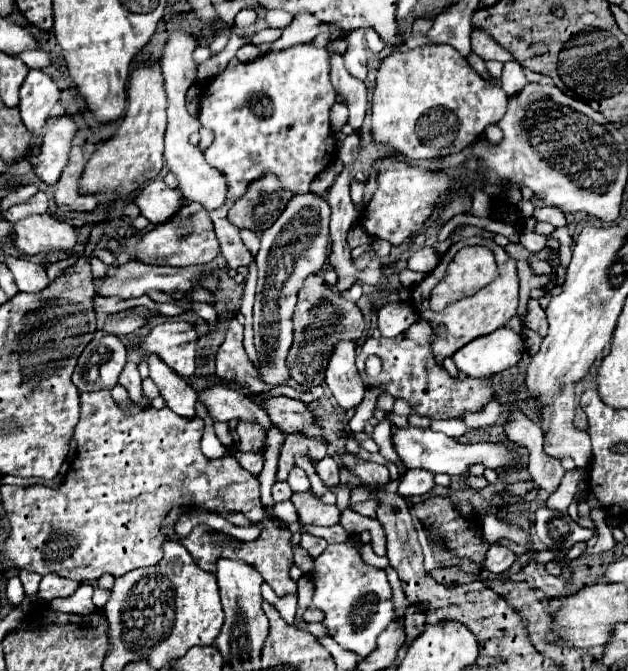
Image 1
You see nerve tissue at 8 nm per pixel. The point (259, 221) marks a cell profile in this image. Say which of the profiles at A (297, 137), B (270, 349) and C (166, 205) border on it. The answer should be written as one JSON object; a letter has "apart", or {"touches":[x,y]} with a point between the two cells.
{"A":{"touches":[259,178]},"B":{"touches":[279,216]},"C":"apart"}

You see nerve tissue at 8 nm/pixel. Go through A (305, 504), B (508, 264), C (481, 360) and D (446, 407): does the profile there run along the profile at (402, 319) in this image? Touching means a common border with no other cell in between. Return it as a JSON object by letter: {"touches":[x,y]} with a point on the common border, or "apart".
{"A":"apart","B":{"touches":[414,310]},"C":"apart","D":{"touches":[401,332]}}

